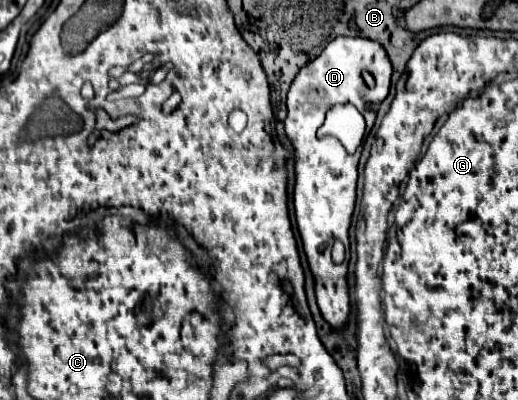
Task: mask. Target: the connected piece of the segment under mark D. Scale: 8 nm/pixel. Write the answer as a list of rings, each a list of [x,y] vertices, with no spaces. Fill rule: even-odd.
[[[334,38],[324,52],[304,66],[288,92],[288,118],[286,118],[286,134],[296,148],[296,188],[294,188],[294,208],[296,222],[302,236],[304,252],[310,264],[310,272],[316,284],[318,308],[324,320],[342,330],[350,318],[350,296],[348,296],[348,261],[350,259],[349,228],[356,202],[356,178],[358,178],[358,158],[360,150],[354,154],[346,154],[340,141],[333,136],[318,138],[317,130],[324,122],[326,112],[334,104],[350,102],[354,104],[362,116],[366,118],[366,126],[372,128],[376,120],[376,112],[380,102],[388,96],[390,90],[392,66],[384,52],[384,48],[368,38]],[[334,240],[340,240],[345,247],[345,260],[336,266],[330,258]]]

